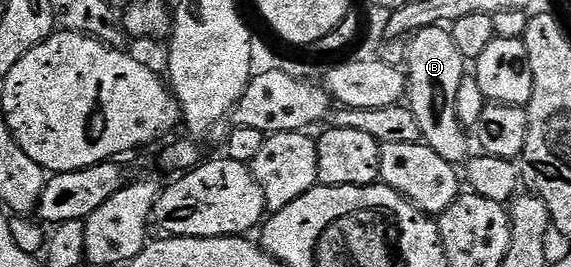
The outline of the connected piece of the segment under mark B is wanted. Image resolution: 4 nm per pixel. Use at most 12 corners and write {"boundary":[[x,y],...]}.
{"boundary":[[449,28],[408,41],[405,100],[425,144],[472,153],[456,111],[468,62]]}

